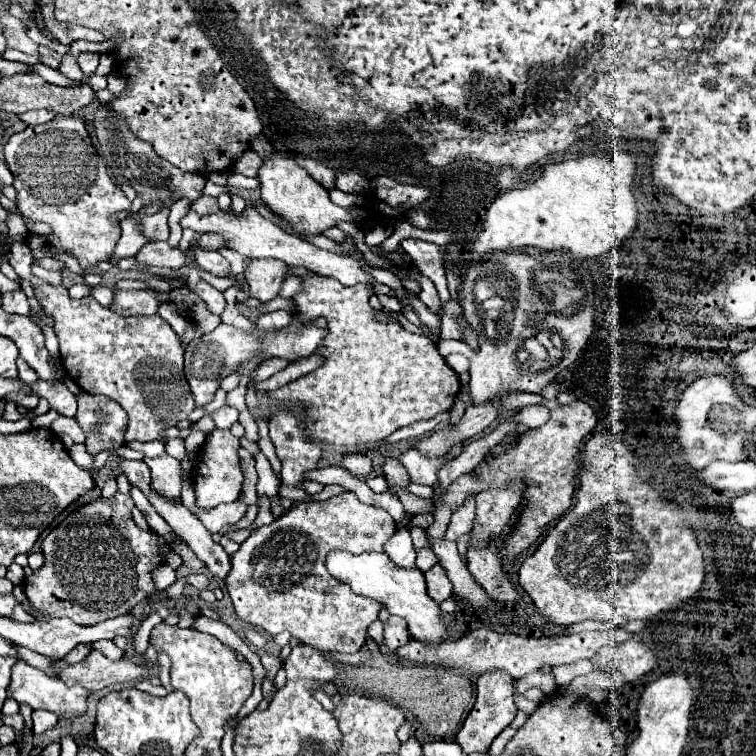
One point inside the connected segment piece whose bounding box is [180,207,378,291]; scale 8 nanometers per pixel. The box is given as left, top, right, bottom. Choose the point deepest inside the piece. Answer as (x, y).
(252, 235)

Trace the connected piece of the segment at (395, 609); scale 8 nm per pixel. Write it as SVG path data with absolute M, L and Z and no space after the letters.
M332 551L326 559L326 567L336 579L346 581L352 587L352 591L358 591L358 595L376 599L384 603L392 615L404 617L408 621L408 631L416 641L424 645L440 645L450 637L448 621L444 619L444 613L440 611L440 603L428 595L426 581L420 569L398 567L390 561L386 553L372 553L372 551L360 553L360 555Z

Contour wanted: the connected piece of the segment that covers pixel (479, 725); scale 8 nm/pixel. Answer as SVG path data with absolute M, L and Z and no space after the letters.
M494 669L478 677L474 709L470 711L470 715L466 717L466 723L462 725L462 729L456 735L456 741L460 743L460 747L464 747L464 753L470 755L474 751L488 751L492 741L514 721L518 709L512 697L514 697L514 681L508 673Z

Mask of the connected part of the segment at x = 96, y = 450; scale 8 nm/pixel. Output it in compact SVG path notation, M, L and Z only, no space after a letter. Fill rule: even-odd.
M82 390L77 404L78 410L74 417L86 435L85 445L90 455L98 455L101 451L124 445L128 417L124 415L120 405L105 396L90 395ZM99 410L102 410L106 417L97 420L95 412Z

